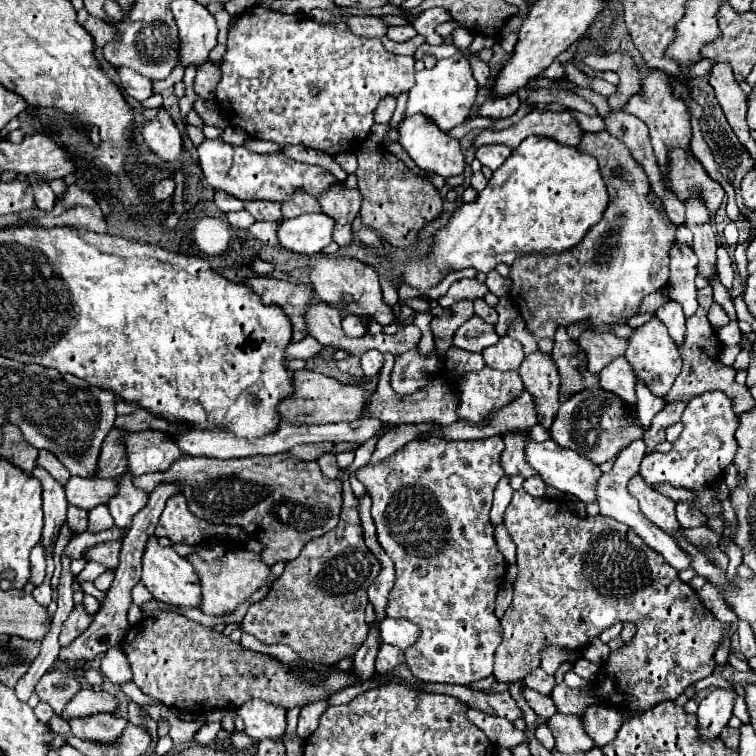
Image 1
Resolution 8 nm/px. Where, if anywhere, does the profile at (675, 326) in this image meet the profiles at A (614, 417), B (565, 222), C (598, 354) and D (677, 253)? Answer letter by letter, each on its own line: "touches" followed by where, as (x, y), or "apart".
A: apart
B: apart
C: apart
D: touches (680, 305)

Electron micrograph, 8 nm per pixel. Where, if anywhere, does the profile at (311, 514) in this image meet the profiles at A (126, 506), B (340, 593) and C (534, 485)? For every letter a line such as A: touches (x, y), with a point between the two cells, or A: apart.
A: touches (139, 486)
B: touches (328, 530)
C: apart

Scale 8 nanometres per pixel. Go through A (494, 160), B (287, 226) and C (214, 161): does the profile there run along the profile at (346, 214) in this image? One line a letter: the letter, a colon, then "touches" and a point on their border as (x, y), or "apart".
A: apart
B: touches (335, 222)
C: touches (325, 187)

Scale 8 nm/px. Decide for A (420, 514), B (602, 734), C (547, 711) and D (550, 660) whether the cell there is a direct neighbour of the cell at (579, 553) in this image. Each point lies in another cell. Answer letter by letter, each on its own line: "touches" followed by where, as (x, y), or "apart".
A: touches (497, 646)
B: touches (597, 703)
C: touches (553, 703)
D: touches (560, 649)

